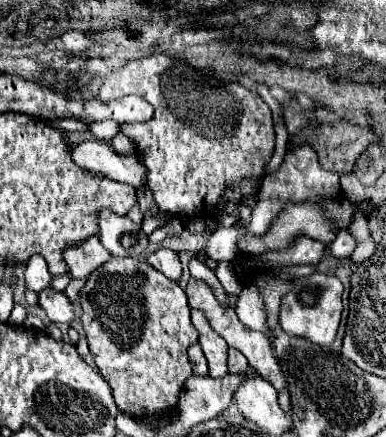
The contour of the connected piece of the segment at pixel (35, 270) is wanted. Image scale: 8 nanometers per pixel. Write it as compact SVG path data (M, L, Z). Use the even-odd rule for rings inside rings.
M32 255L26 261L26 271L24 271L24 279L26 279L26 289L40 293L42 289L46 289L50 285L52 275L48 273L46 261L42 255Z

